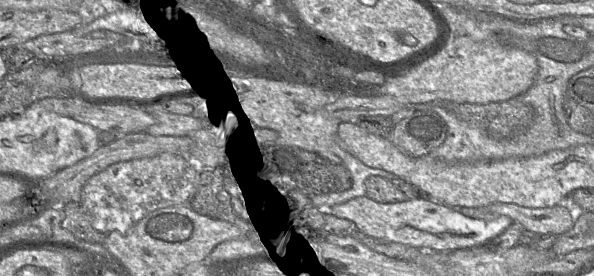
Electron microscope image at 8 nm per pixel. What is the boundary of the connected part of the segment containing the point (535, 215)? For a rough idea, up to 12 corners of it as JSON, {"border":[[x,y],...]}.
{"border":[[495,203],[458,210],[494,220],[508,216],[531,232],[557,236],[571,230],[578,211],[571,205],[528,208]]}

